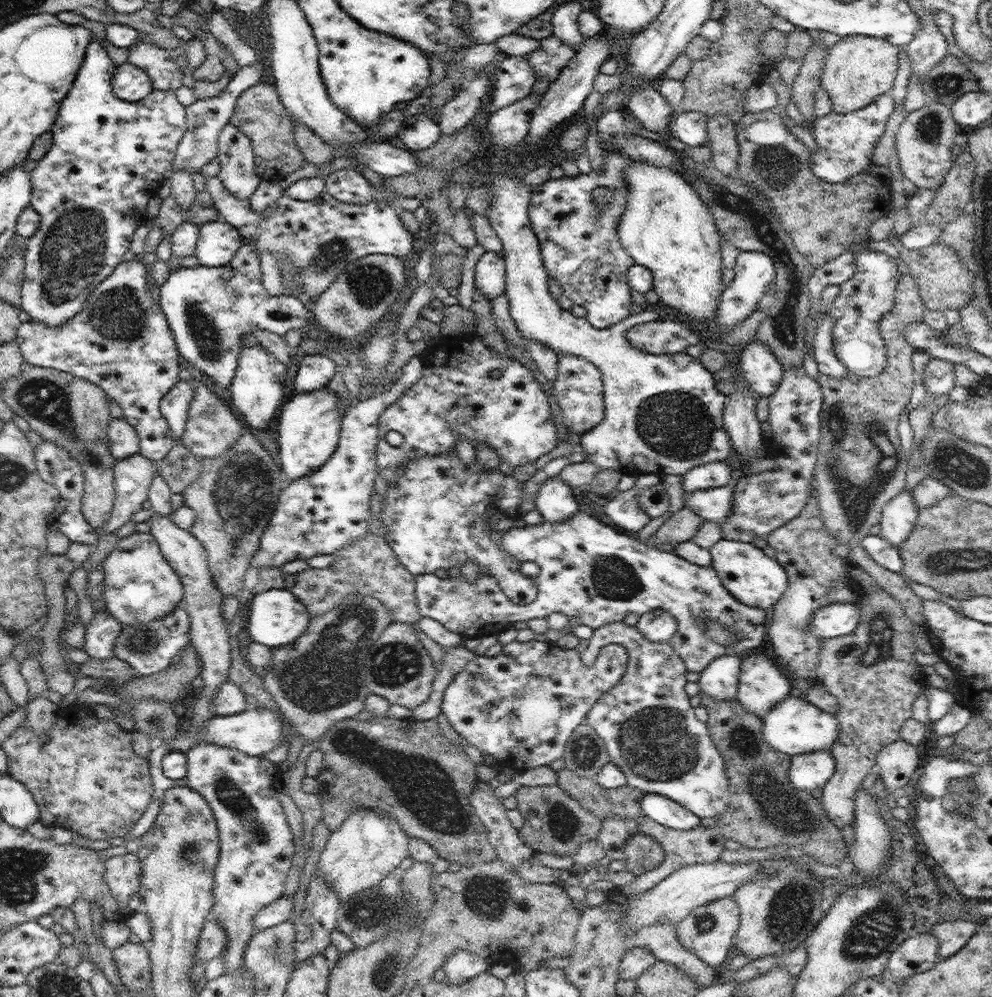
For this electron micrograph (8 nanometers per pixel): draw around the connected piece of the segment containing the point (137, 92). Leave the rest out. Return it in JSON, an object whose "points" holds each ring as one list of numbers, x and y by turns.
{"points":[[128,62,115,67,112,88,120,100,128,102,142,100,154,90,150,76]]}

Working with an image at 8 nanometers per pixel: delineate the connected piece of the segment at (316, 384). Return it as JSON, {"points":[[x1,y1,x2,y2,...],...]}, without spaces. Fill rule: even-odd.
{"points":[[306,354,298,368,295,379,295,390,298,393,316,391,328,385,337,370,337,364,328,356]]}

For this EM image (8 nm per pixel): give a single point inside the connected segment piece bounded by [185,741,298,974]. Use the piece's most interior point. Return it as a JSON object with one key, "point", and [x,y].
{"point":[256,846]}

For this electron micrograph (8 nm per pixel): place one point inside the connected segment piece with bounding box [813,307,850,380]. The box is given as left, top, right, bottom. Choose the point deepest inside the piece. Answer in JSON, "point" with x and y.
{"point":[824,353]}

